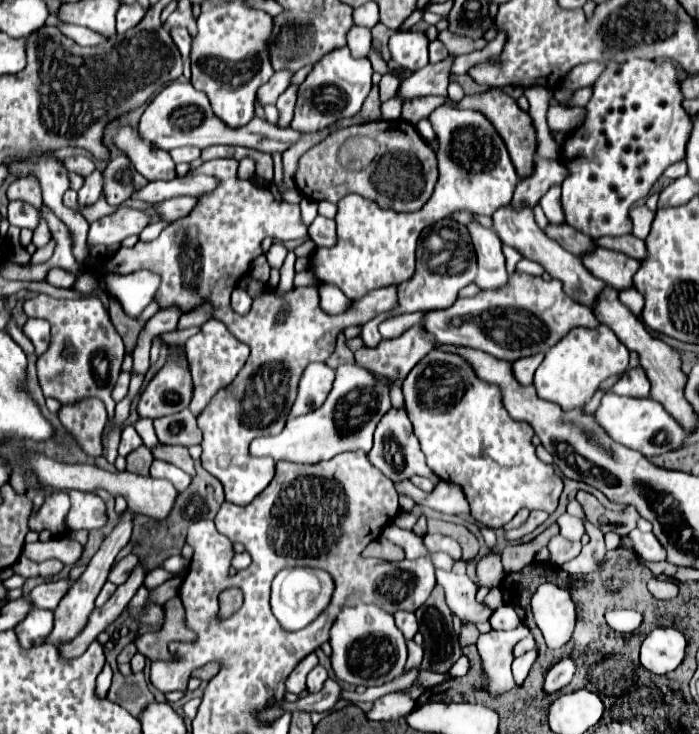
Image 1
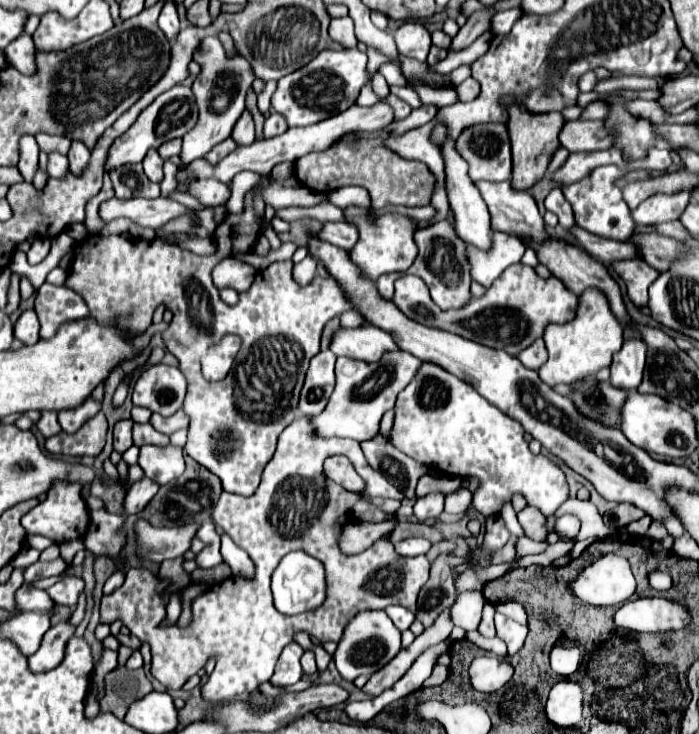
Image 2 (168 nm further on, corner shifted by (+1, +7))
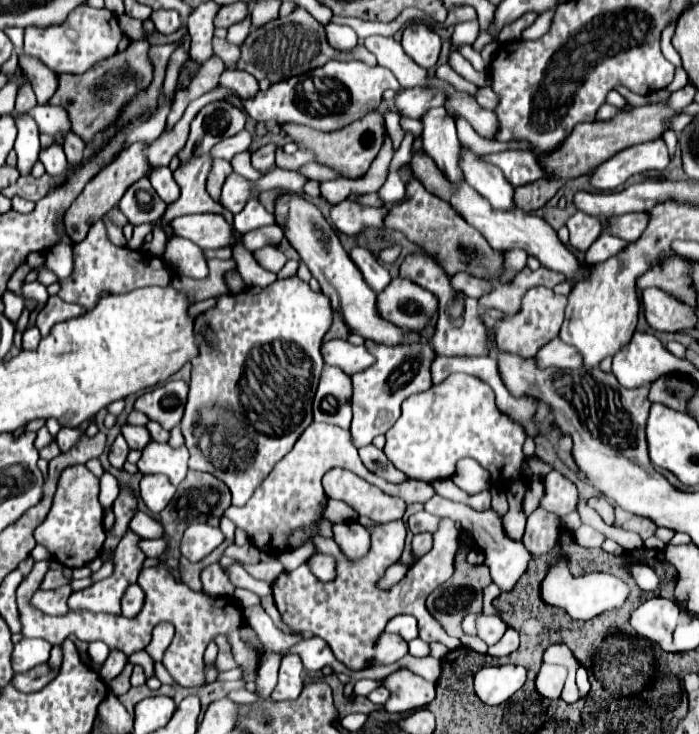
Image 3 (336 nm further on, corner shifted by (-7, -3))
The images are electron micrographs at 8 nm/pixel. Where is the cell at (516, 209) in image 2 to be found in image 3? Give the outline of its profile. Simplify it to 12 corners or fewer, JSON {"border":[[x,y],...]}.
{"border":[[465,151],[467,183],[495,211],[511,211],[513,187],[489,163]]}

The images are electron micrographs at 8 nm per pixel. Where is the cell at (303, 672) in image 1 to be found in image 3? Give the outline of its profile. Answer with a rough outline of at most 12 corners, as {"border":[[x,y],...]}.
{"border":[[285,655],[275,701],[297,699],[303,691],[299,655]]}

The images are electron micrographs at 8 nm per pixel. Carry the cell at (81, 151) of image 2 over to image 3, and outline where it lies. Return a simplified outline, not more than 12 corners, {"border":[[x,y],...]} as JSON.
{"border":[[77,135],[65,137],[67,161],[77,167],[85,159],[85,143]]}

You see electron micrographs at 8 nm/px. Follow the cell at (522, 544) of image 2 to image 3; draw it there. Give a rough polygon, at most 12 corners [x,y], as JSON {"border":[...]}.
{"border":[[433,495],[425,511],[483,541],[493,583],[513,589],[533,555],[507,543],[501,517]]}

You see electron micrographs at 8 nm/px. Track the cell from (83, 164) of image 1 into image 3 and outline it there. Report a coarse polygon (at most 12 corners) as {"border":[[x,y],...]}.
{"border":[[37,105],[27,115],[39,133],[63,145],[69,121],[61,107]]}

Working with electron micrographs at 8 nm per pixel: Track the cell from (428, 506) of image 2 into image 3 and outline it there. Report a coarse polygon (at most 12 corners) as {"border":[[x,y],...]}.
{"border":[[417,533],[413,537],[415,557],[431,549],[431,533]]}

